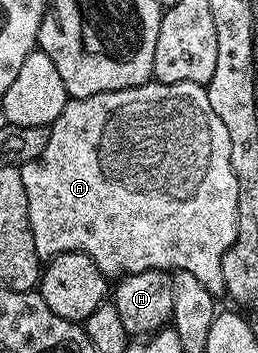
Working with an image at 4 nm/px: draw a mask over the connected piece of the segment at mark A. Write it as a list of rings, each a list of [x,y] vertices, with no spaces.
[[[156,80],[145,82],[135,88],[123,88],[111,92],[99,92],[86,98],[70,98],[59,112],[59,116],[49,127],[47,148],[33,162],[20,167],[23,188],[27,192],[27,208],[31,220],[31,232],[35,236],[35,252],[43,260],[66,254],[79,252],[91,256],[95,264],[106,276],[124,276],[148,270],[164,270],[166,272],[191,272],[207,292],[215,296],[225,294],[223,284],[223,256],[231,244],[235,244],[237,225],[239,224],[239,180],[235,180],[235,168],[231,164],[231,136],[227,136],[227,127],[223,120],[215,116],[215,108],[211,108],[209,91],[205,86],[194,82],[179,84],[163,84]]]

